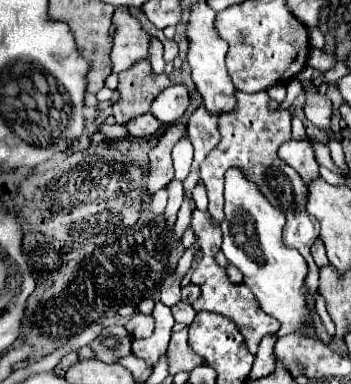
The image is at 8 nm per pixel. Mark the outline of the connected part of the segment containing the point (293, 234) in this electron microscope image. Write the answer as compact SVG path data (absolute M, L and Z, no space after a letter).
M242 91L234 93L236 97L236 109L222 113L220 115L220 143L212 149L212 153L204 159L204 163L200 165L200 175L202 181L208 189L208 199L210 199L210 215L220 223L224 219L224 211L222 211L222 191L224 191L224 173L230 167L240 167L244 169L246 177L250 181L254 181L262 193L268 197L268 201L272 205L276 205L284 215L286 215L286 227L284 227L284 243L292 249L298 249L300 255L306 259L308 263L308 275L304 279L304 285L308 289L308 293L312 297L318 295L318 267L310 255L310 247L316 241L316 219L310 217L306 213L306 195L308 195L308 187L304 185L304 181L300 181L300 175L286 165L278 155L278 147L290 139L290 121L292 121L292 113L290 111L272 111L268 107L270 97L266 95L266 91L260 91L256 95L248 95Z

